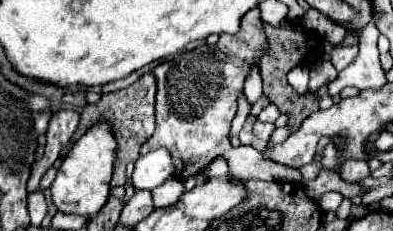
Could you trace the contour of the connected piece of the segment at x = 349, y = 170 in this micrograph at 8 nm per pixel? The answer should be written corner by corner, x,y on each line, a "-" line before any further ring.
345,160
341,166
341,178
345,182
357,184
359,180
369,176
369,166
365,160

